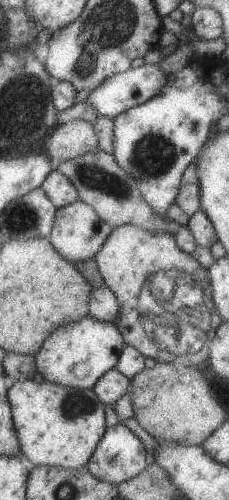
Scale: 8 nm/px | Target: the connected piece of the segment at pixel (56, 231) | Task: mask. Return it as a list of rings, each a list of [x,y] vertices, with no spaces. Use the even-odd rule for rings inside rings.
[[[79,200],[58,208],[51,233],[47,238],[65,259],[75,263],[94,258],[112,229],[111,225],[104,222],[90,205]]]

